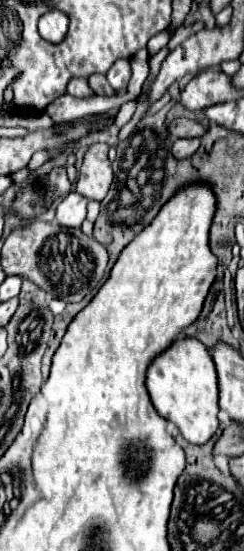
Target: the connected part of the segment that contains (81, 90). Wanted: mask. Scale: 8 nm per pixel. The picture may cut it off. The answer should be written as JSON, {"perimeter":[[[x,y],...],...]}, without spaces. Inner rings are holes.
{"perimeter":[[[72,79],[72,83],[68,85],[68,93],[72,97],[92,97],[94,91],[88,87],[88,81],[86,79]]]}

